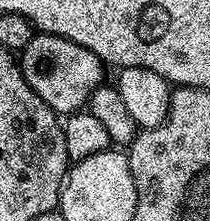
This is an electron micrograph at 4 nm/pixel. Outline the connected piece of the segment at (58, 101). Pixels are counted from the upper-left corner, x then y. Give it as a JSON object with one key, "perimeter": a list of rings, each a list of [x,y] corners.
{"perimeter":[[[34,33],[31,41],[27,41],[20,51],[19,62],[27,85],[31,85],[31,89],[43,97],[45,104],[61,117],[82,110],[88,104],[91,93],[106,82],[106,64],[98,55],[91,53],[91,49],[67,37]]]}

